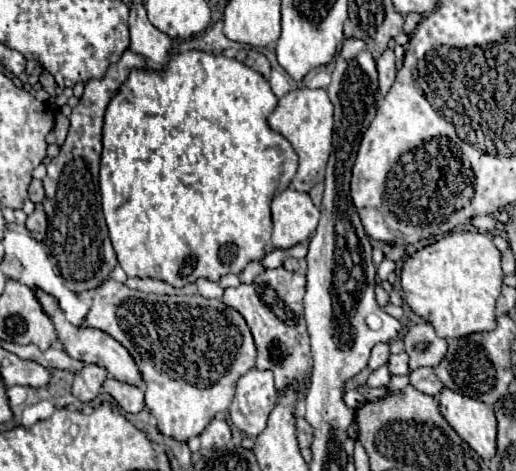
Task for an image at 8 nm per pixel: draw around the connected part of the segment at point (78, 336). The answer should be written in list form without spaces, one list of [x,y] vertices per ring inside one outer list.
[[[36,290],[36,296],[40,300],[40,304],[44,306],[46,314],[52,318],[54,326],[56,326],[56,332],[58,332],[58,338],[62,340],[62,344],[66,346],[68,354],[74,358],[74,360],[80,360],[84,364],[98,364],[98,366],[104,366],[112,376],[116,376],[116,380],[122,380],[126,384],[132,384],[132,386],[144,386],[144,380],[142,380],[142,374],[134,362],[134,358],[130,356],[130,352],[118,342],[114,340],[112,336],[104,334],[102,330],[94,330],[94,328],[80,328],[80,326],[72,326],[66,316],[60,312],[56,300],[50,296],[50,294],[44,294],[40,290]]]

